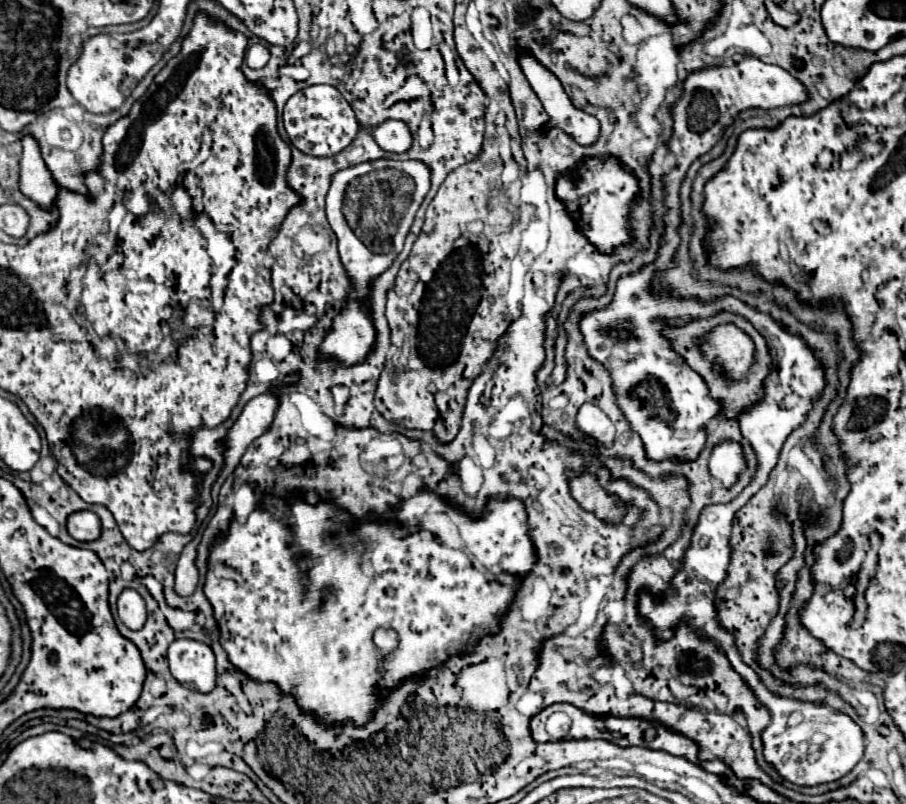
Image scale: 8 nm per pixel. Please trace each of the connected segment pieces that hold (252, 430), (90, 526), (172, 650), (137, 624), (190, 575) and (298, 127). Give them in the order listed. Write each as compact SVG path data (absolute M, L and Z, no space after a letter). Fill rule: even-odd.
M275 390L255 396L245 404L239 420L233 424L225 440L225 468L221 472L221 478L215 484L215 490L219 490L223 480L231 476L233 470L239 466L247 446L269 430L277 408L279 408L279 396L275 394Z
M89 510L73 512L67 518L67 532L79 542L91 542L101 536L101 520Z
M175 640L169 646L171 674L189 690L211 692L215 688L215 654L199 640Z
M125 588L117 598L117 614L121 622L131 630L141 630L147 620L147 610L143 598L133 590Z
M199 538L191 540L177 564L177 572L175 572L175 592L181 596L191 596L197 588L199 582L199 570L195 566L197 560L197 546L199 546Z
M325 84L307 86L293 94L283 108L283 122L291 144L309 156L333 156L347 148L359 132L359 122L349 102L337 88Z

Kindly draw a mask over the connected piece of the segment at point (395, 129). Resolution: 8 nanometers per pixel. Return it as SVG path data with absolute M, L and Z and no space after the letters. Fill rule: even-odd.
M387 120L373 130L377 144L389 152L407 152L411 148L411 132L399 120Z

